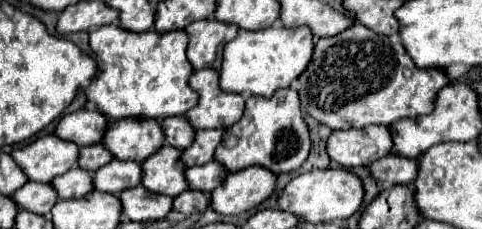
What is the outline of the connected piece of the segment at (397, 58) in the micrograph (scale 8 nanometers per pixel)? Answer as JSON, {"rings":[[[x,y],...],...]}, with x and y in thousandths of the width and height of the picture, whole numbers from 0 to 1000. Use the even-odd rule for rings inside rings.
{"rings":[[[732,100],[703,153],[658,170],[649,249],[633,293],[633,319],[624,319],[616,354],[620,354],[624,485],[662,528],[666,546],[678,546],[683,563],[753,563],[761,546],[807,555],[815,528],[894,493],[907,397],[932,371],[932,345],[919,310],[861,293],[853,249],[840,231],[828,162],[782,153],[745,100]]]}

